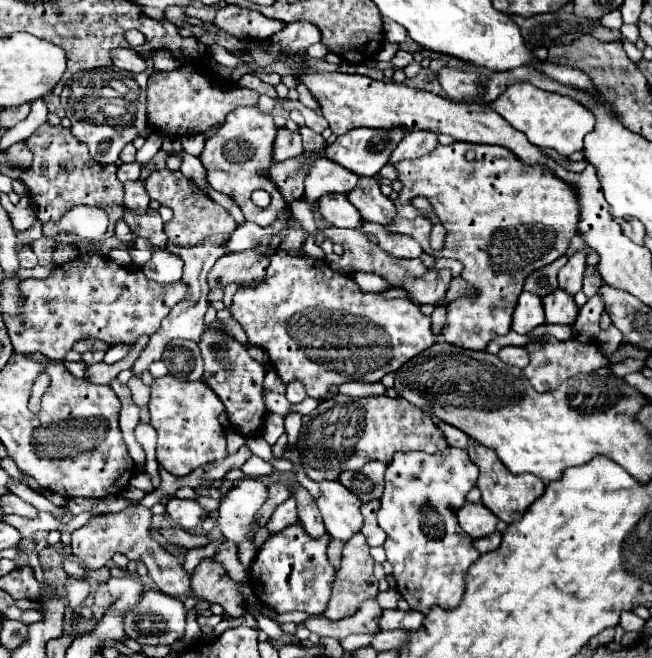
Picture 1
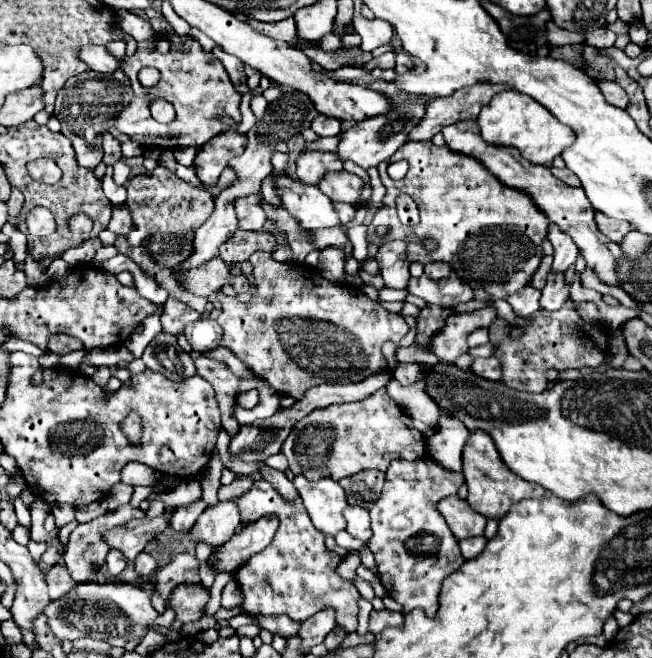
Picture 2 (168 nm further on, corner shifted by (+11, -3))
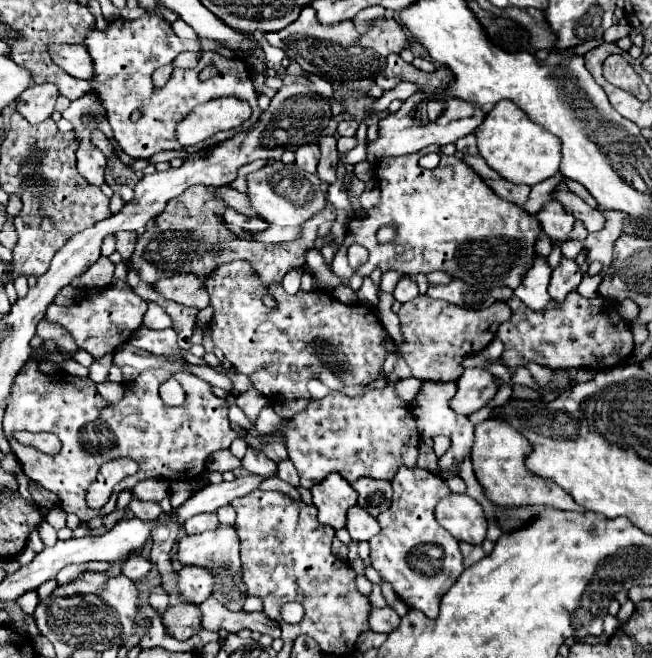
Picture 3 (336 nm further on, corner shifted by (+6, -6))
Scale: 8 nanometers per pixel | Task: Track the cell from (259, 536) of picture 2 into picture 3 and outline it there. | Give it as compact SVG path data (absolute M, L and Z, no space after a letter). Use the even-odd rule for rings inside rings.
M185 566L177 572L177 592L181 600L187 600L187 604L201 604L207 600L213 584L215 578L205 568Z

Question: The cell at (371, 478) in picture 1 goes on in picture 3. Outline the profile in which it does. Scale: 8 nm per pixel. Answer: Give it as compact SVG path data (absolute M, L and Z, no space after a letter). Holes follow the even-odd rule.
M359 478L353 482L353 488L359 492L359 506L365 508L371 516L379 516L391 504L391 482Z

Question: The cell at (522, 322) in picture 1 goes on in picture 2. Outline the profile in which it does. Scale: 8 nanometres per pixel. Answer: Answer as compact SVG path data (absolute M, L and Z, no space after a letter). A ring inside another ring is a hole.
M526 285L518 293L506 297L506 301L512 305L512 309L518 317L530 317L532 313L536 313L540 309L538 299L540 299L540 291L532 289L530 285Z

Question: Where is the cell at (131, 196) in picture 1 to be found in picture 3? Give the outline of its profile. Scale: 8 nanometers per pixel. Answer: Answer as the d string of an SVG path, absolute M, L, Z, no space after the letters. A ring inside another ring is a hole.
M117 232L117 252L121 254L123 262L127 262L135 250L135 242L137 242L137 234L135 232Z

